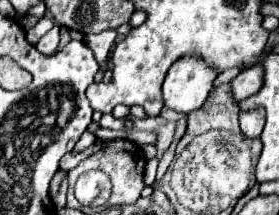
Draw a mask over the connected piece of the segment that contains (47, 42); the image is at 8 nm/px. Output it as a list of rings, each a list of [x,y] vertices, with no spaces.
[[[55,26],[53,30],[49,30],[39,42],[37,42],[37,50],[45,56],[53,56],[57,52],[57,46],[59,46],[59,26]]]

